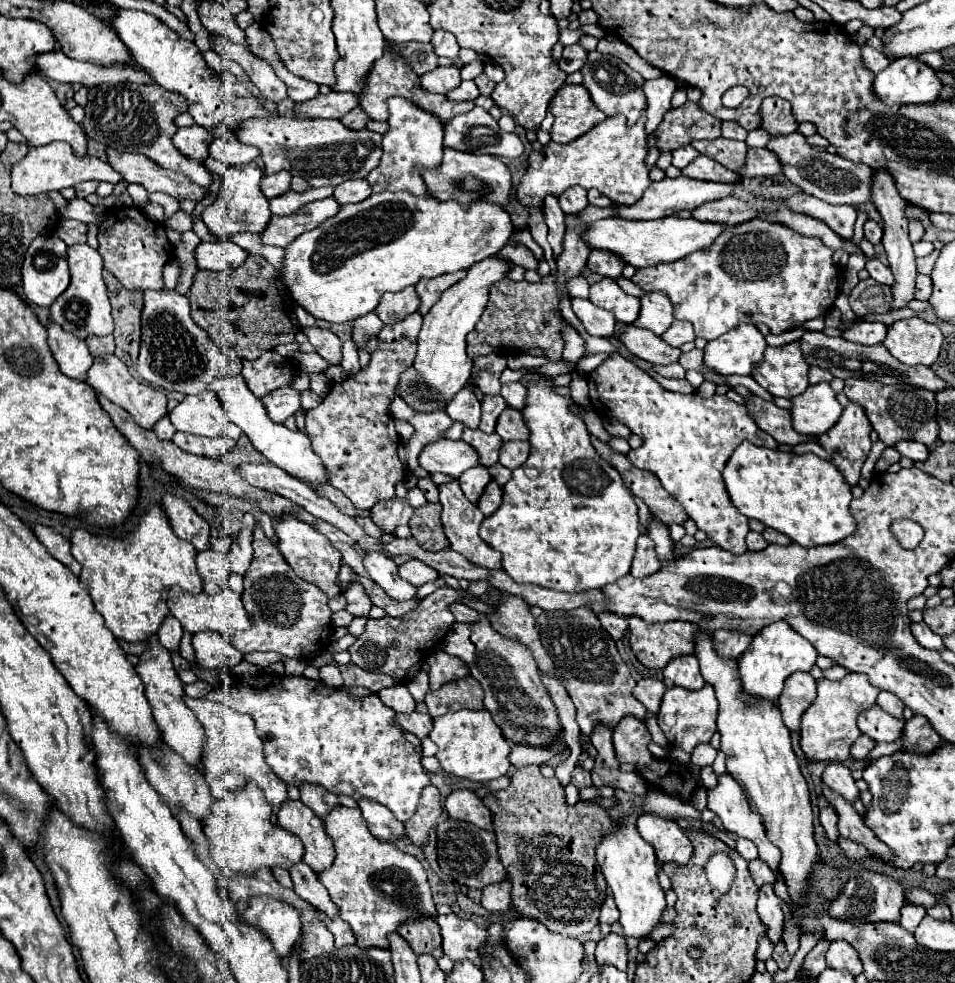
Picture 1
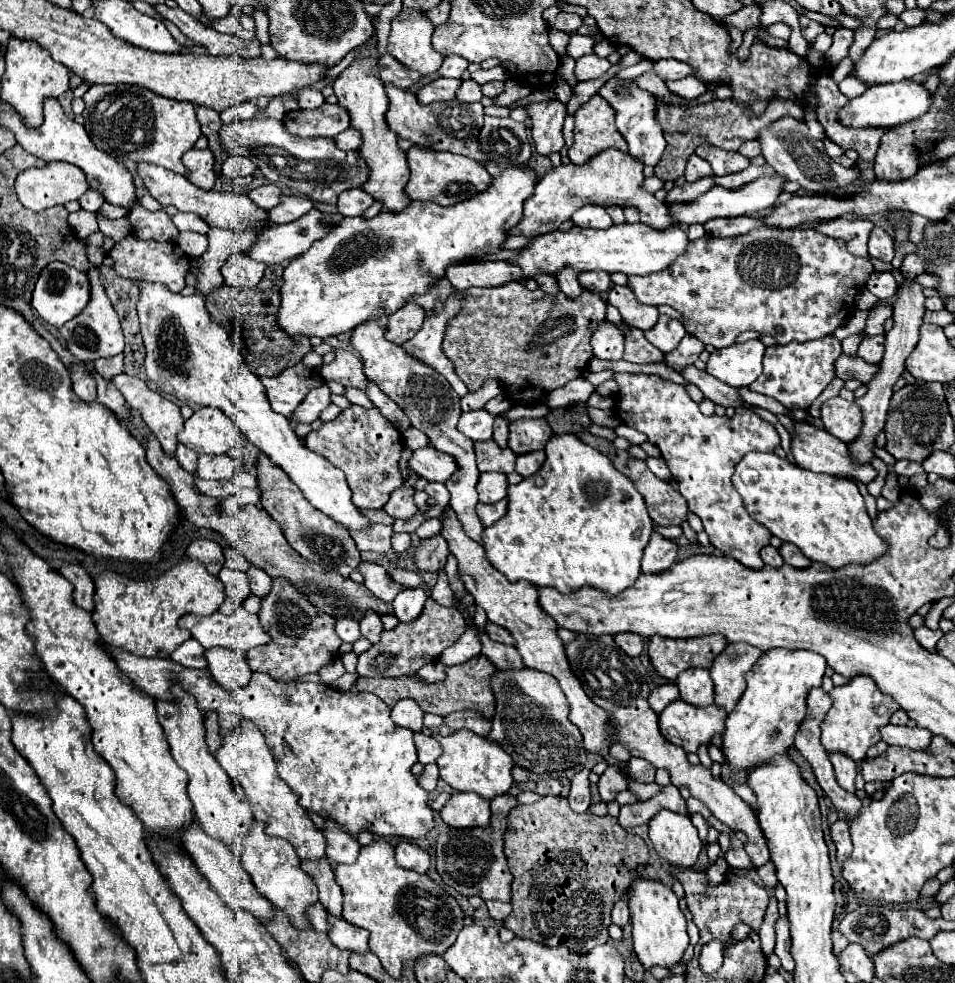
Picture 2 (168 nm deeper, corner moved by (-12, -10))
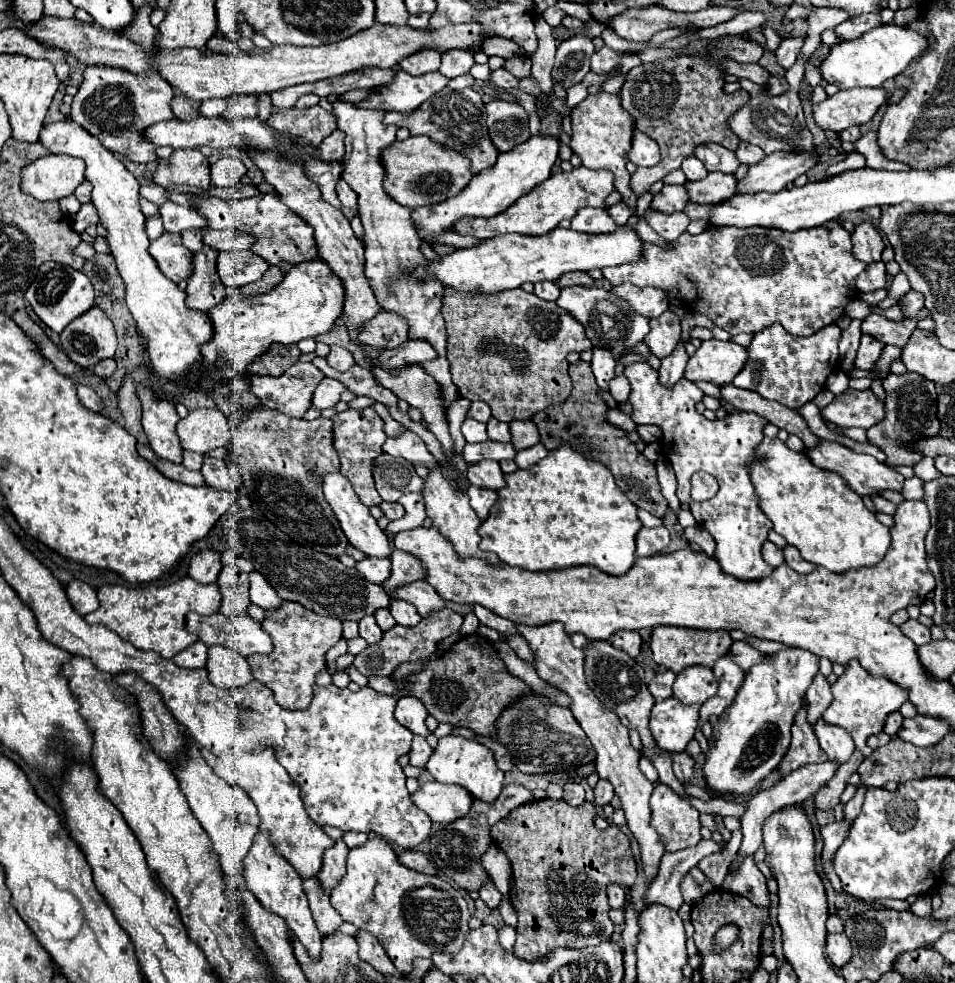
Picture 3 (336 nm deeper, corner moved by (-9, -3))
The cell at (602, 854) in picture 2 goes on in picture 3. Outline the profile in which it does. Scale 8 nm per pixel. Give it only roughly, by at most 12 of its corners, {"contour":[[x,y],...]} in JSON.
{"contour":[[592,802],[492,826],[512,866],[514,952],[598,946],[636,858]]}

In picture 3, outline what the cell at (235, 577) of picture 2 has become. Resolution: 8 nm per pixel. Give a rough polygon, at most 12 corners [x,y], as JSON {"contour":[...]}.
{"contour":[[224,566],[220,612],[234,618],[250,604],[246,572]]}

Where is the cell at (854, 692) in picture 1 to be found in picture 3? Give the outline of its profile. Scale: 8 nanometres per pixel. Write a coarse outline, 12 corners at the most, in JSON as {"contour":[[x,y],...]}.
{"contour":[[858,660],[832,684],[826,724],[865,757],[908,690],[870,676]]}

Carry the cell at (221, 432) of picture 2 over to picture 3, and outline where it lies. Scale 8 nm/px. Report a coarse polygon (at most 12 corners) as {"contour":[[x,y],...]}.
{"contour":[[196,408],[178,422],[182,448],[206,454],[232,440],[218,408]]}

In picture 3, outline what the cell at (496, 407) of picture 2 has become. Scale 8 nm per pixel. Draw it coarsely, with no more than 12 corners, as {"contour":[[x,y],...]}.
{"contour":[[478,400],[472,402],[468,416],[480,422],[492,418],[490,406]]}

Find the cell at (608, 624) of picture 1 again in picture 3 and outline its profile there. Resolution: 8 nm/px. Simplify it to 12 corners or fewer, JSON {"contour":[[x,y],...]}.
{"contour":[[618,630],[610,644],[636,658],[640,634]]}

